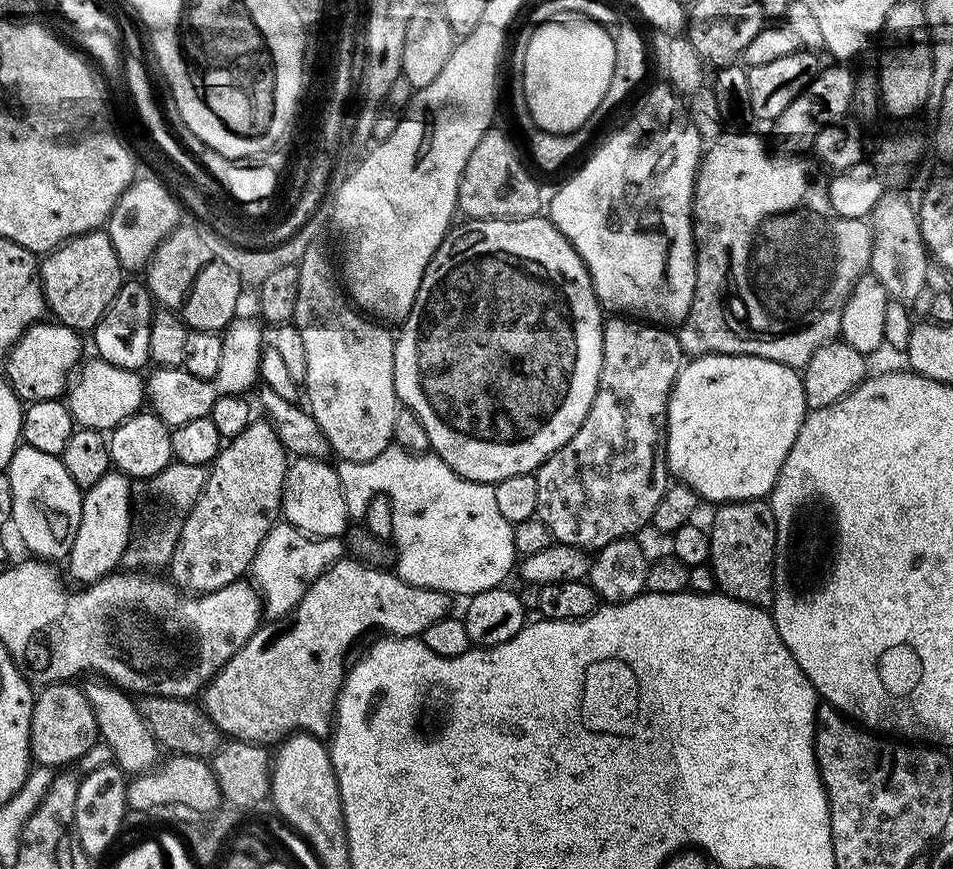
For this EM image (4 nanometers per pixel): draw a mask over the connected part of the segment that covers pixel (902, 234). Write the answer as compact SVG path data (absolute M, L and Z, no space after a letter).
M892 194L885 195L884 199L874 206L870 227L874 233L871 275L875 276L878 282L882 282L891 299L903 302L918 299L928 284L930 253L924 247L917 209L913 205L911 208L908 204L896 204Z

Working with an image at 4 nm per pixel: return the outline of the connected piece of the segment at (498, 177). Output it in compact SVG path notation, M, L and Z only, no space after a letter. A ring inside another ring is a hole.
M490 130L480 139L474 154L470 154L470 162L466 162L456 199L459 211L473 220L524 220L537 215L541 211L540 188L524 169L511 138L496 131Z

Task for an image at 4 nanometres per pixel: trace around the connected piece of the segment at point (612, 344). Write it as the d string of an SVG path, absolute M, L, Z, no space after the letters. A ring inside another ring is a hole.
M636 318L605 319L602 370L600 371L598 390L590 402L590 410L586 414L582 426L578 426L574 438L570 438L570 442L566 442L566 446L558 449L553 456L547 456L534 473L538 482L536 516L542 522L546 522L555 543L569 544L585 550L599 550L615 540L627 540L635 537L640 534L636 532L642 531L644 527L647 529L651 525L654 510L658 510L658 502L662 502L662 494L666 494L670 483L668 470L668 399L673 386L676 384L676 379L680 376L680 369L684 367L685 363L686 357L680 345L680 337L675 331L659 324L641 322Z

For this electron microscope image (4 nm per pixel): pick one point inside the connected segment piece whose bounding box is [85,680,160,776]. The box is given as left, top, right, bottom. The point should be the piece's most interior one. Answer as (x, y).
(119, 722)

